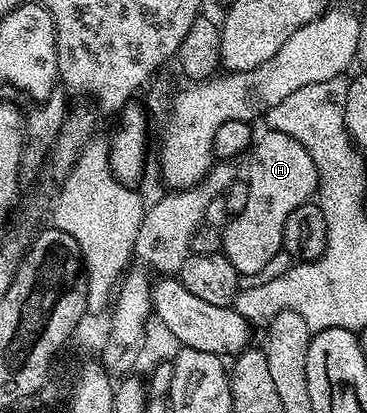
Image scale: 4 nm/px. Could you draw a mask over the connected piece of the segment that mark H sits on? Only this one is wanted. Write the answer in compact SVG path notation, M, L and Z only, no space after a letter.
M267 129L265 133L259 142L257 139L253 143L249 155L248 204L244 212L233 215L222 230L221 253L239 276L259 273L268 260L283 251L282 237L288 216L292 216L300 204L311 201L318 189L318 169L304 144L284 132Z

